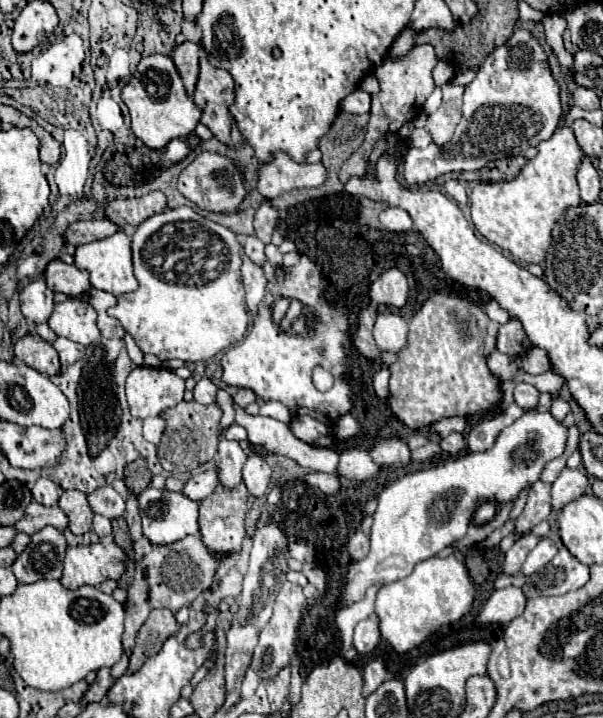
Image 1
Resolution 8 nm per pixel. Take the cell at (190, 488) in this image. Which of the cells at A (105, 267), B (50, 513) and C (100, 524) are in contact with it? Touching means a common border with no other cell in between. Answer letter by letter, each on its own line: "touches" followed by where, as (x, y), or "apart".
A: apart
B: apart
C: apart

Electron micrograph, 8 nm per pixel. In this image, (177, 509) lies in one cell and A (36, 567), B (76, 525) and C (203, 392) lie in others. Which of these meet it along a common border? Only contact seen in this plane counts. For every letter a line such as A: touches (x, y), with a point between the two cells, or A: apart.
A: apart
B: apart
C: apart

